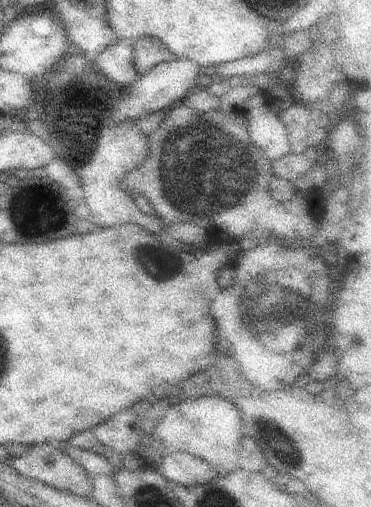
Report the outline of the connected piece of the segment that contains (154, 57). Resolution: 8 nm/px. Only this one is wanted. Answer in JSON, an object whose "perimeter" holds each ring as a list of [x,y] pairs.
{"perimeter":[[[154,36],[140,38],[133,44],[136,67],[141,75],[151,72],[151,69],[155,68],[157,64],[176,58],[163,41]]]}

